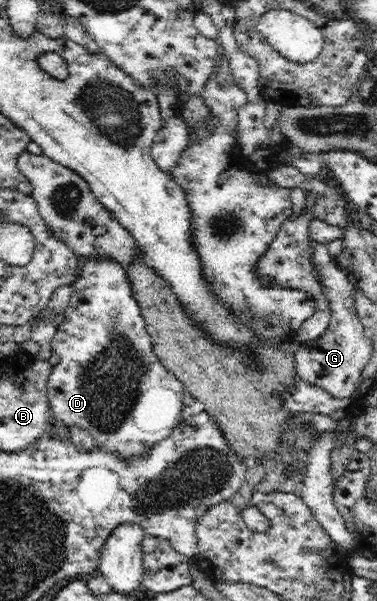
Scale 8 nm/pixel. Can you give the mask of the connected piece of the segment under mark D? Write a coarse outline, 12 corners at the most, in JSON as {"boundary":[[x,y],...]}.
{"boundary":[[83,260],[50,345],[55,419],[124,459],[181,420],[126,267]]}

